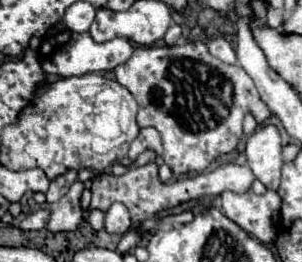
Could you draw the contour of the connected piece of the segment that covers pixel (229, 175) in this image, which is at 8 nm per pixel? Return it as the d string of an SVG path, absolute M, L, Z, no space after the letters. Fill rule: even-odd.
M145 164L141 168L129 170L123 176L113 176L113 174L97 174L91 180L91 204L89 210L109 210L109 206L113 202L121 202L129 208L131 220L133 222L143 222L147 218L153 218L159 210L169 210L175 208L183 202L195 200L195 198L203 198L203 196L219 196L223 190L233 190L233 192L247 192L255 180L255 174L249 170L249 166L239 166L239 164L221 164L211 172L203 172L197 174L193 178L183 178L183 180L175 180L175 182L161 182L159 180L159 172L157 172L157 164Z

